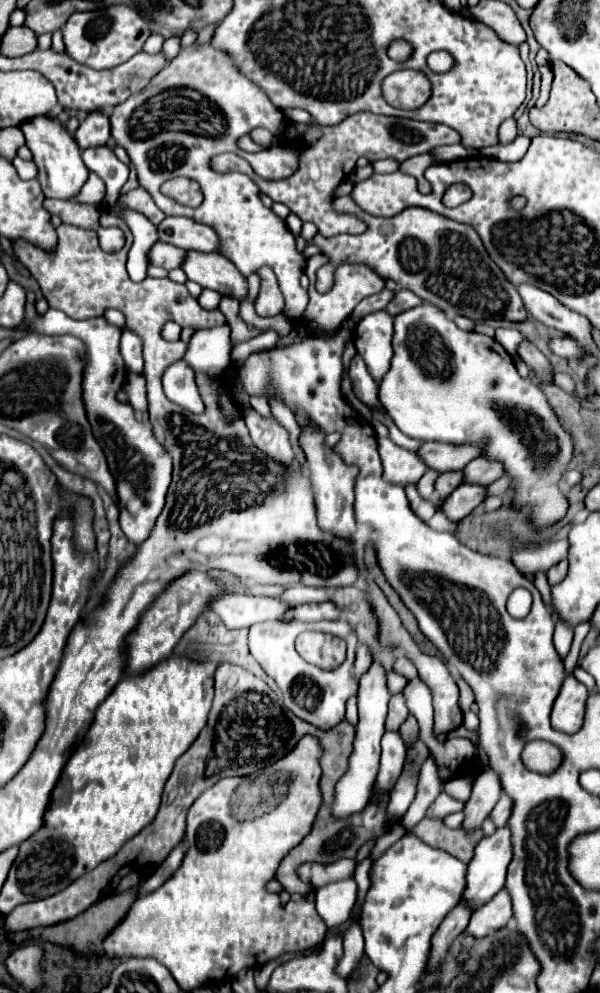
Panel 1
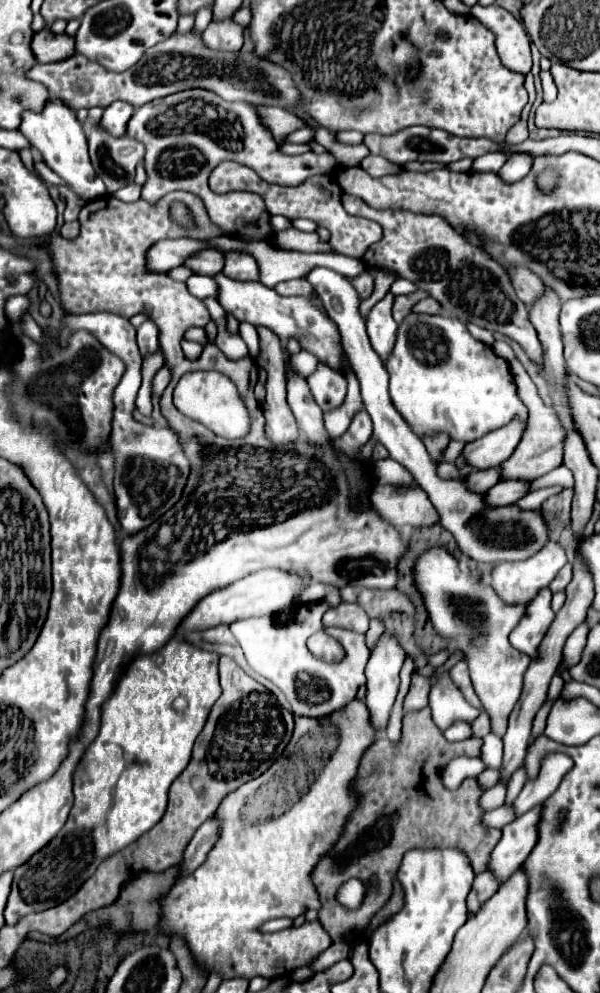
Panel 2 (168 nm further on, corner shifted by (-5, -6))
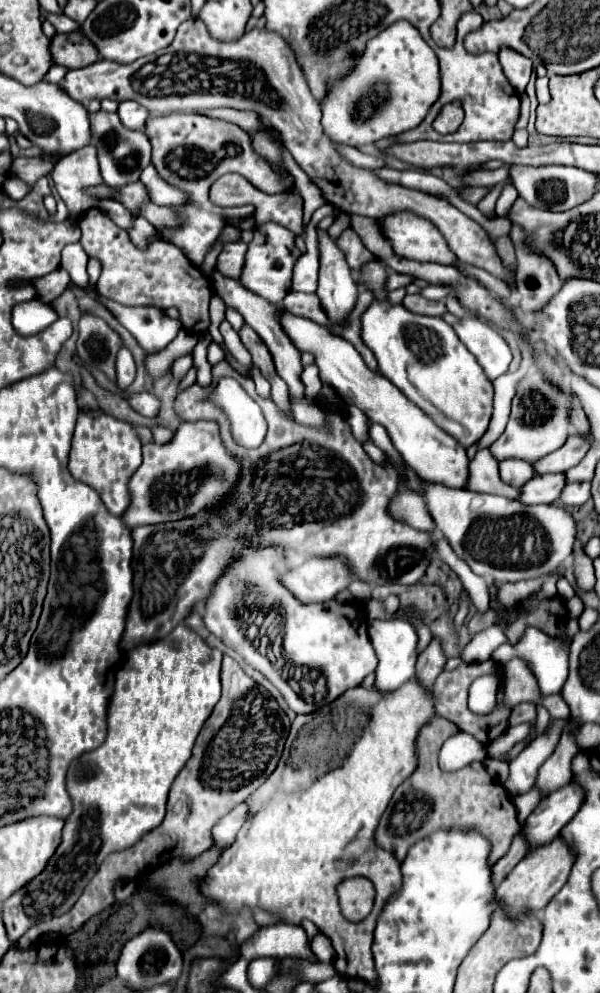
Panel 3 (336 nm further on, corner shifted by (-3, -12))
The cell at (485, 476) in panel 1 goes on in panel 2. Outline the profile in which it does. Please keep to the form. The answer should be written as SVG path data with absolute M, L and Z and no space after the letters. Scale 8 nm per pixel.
M519 360L511 362L511 370L517 380L519 396L529 408L529 428L525 430L525 436L517 444L513 456L509 456L509 460L505 460L505 464L501 464L499 468L501 468L503 480L533 480L533 478L539 478L539 476L551 472L553 468L557 468L563 462L563 436L565 436L565 432L555 416L555 410L543 406L541 398L537 396L537 388L535 388L533 380L529 378L529 374L525 372L525 368L521 366Z

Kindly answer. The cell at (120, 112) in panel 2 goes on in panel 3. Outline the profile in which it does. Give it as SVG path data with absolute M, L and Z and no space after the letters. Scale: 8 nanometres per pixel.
M133 100L121 102L117 114L119 114L121 122L131 130L137 130L137 128L145 126L145 122L149 118L149 112L143 110L143 106L139 106L139 102L133 102Z

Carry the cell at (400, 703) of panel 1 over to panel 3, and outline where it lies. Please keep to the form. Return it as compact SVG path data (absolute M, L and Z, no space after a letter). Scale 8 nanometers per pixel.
M433 638L431 644L419 654L419 660L417 660L417 674L415 678L421 680L425 686L433 686L435 678L443 672L443 666L447 662L447 656L441 648L441 640L439 638Z

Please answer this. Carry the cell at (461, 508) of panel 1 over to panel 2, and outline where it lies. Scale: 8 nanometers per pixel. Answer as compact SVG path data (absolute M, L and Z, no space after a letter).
M501 480L501 484L495 484L483 496L485 496L485 502L491 508L499 508L499 506L513 504L515 500L523 498L525 494L527 494L527 482L521 482L521 480Z

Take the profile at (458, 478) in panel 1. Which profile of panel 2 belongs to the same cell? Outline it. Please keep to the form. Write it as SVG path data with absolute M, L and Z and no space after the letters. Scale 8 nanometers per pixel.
M487 468L487 470L469 472L463 482L471 492L487 492L499 480L501 480L499 478L499 468Z

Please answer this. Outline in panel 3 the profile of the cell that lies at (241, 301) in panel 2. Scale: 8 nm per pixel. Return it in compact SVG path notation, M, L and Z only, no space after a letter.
M291 312L281 314L281 324L301 352L311 352L315 356L315 364L321 370L321 380L333 386L337 394L345 400L345 404L357 406L365 412L367 418L371 418L371 422L385 426L395 450L423 482L461 490L467 488L469 458L465 448L453 436L443 432L421 408L407 400L401 390L397 390L387 378L383 378L379 372L371 372L349 342L333 336L327 326L319 326L307 318L293 316Z

